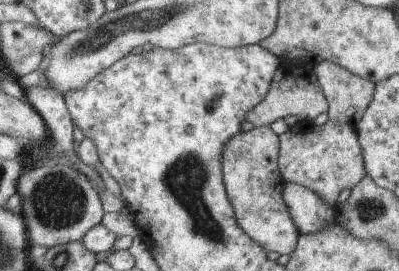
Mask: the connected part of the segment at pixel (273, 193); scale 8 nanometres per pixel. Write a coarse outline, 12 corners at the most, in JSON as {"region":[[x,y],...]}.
{"region":[[280,136],[227,143],[223,180],[239,224],[266,251],[301,236],[283,196]]}

